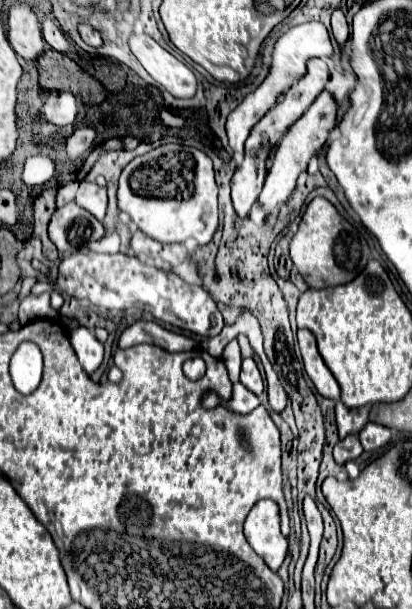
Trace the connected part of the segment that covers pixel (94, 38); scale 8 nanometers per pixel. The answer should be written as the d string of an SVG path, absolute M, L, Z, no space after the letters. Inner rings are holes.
M81 23L81 25L79 25L79 35L81 35L81 39L83 39L87 45L93 45L93 47L101 47L101 43L103 43L99 31L93 29L93 27L87 25L87 23Z

